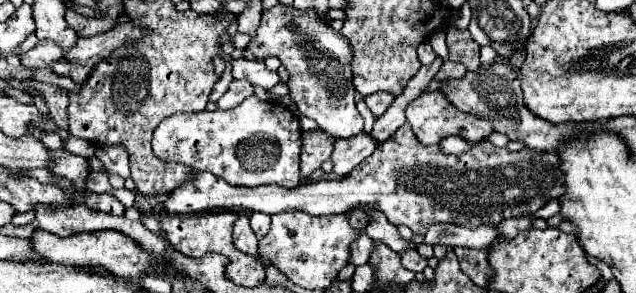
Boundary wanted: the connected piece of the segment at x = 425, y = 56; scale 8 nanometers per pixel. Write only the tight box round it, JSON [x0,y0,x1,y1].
[418,43,436,65]

